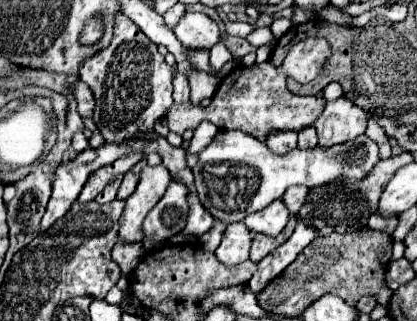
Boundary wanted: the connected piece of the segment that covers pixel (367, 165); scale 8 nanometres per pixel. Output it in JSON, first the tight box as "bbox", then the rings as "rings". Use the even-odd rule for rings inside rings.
{"bbox":[194,132,378,224],"rings":[[[218,132],[216,138],[198,154],[198,162],[194,166],[194,186],[202,206],[216,220],[232,224],[242,222],[248,214],[266,208],[270,202],[280,198],[280,194],[284,194],[284,190],[292,184],[312,188],[340,178],[360,180],[372,170],[378,160],[378,144],[372,142],[366,134],[340,146],[332,146],[332,150],[320,150],[318,146],[314,150],[296,148],[292,150],[292,154],[280,158],[272,154],[264,142],[258,142],[244,132]],[[222,164],[226,166],[226,174],[222,174],[220,178],[214,174],[214,168],[220,170]],[[216,190],[222,192],[224,200],[214,200]]]}

